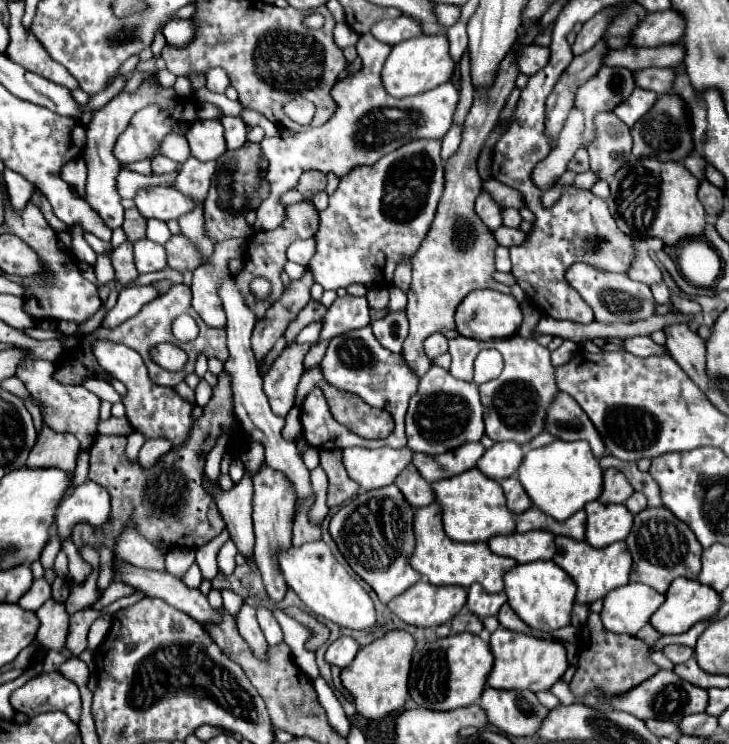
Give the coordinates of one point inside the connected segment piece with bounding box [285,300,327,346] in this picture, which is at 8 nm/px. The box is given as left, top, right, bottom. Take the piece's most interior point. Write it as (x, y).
(314, 310)

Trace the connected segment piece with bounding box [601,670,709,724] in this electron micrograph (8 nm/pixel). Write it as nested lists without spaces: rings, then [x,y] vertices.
[[[659,670],[655,676],[645,680],[645,684],[641,684],[641,688],[633,688],[633,692],[629,692],[629,696],[619,696],[615,702],[601,700],[601,704],[629,712],[641,720],[657,718],[657,720],[669,720],[669,722],[677,724],[683,716],[705,712],[705,708],[709,704],[709,694],[707,694],[707,690],[701,690],[701,688],[681,680],[671,670]]]

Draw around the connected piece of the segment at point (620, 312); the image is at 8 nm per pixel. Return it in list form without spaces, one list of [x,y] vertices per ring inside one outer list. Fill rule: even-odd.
[[[573,264],[573,268],[569,268],[567,272],[567,282],[585,298],[585,302],[589,302],[589,306],[595,312],[597,322],[631,324],[631,322],[645,320],[655,314],[657,304],[651,294],[651,288],[645,284],[633,282],[625,274],[609,274],[609,272],[595,270],[593,266],[587,266],[587,264]]]

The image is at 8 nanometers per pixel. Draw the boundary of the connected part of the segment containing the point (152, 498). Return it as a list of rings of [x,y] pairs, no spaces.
[[[223,371],[218,376],[217,388],[211,402],[203,408],[201,418],[195,420],[185,444],[171,448],[157,460],[155,466],[143,468],[137,460],[127,458],[127,436],[99,434],[91,446],[89,480],[109,492],[111,520],[109,524],[105,524],[103,530],[96,530],[87,523],[77,524],[72,532],[72,541],[78,549],[88,544],[98,550],[103,543],[113,552],[117,538],[129,524],[135,526],[139,534],[155,548],[197,548],[219,536],[225,530],[225,522],[217,512],[213,498],[201,488],[201,476],[207,452],[213,448],[217,436],[229,428],[233,428],[233,438],[241,438],[237,418],[233,416],[229,374]]]

